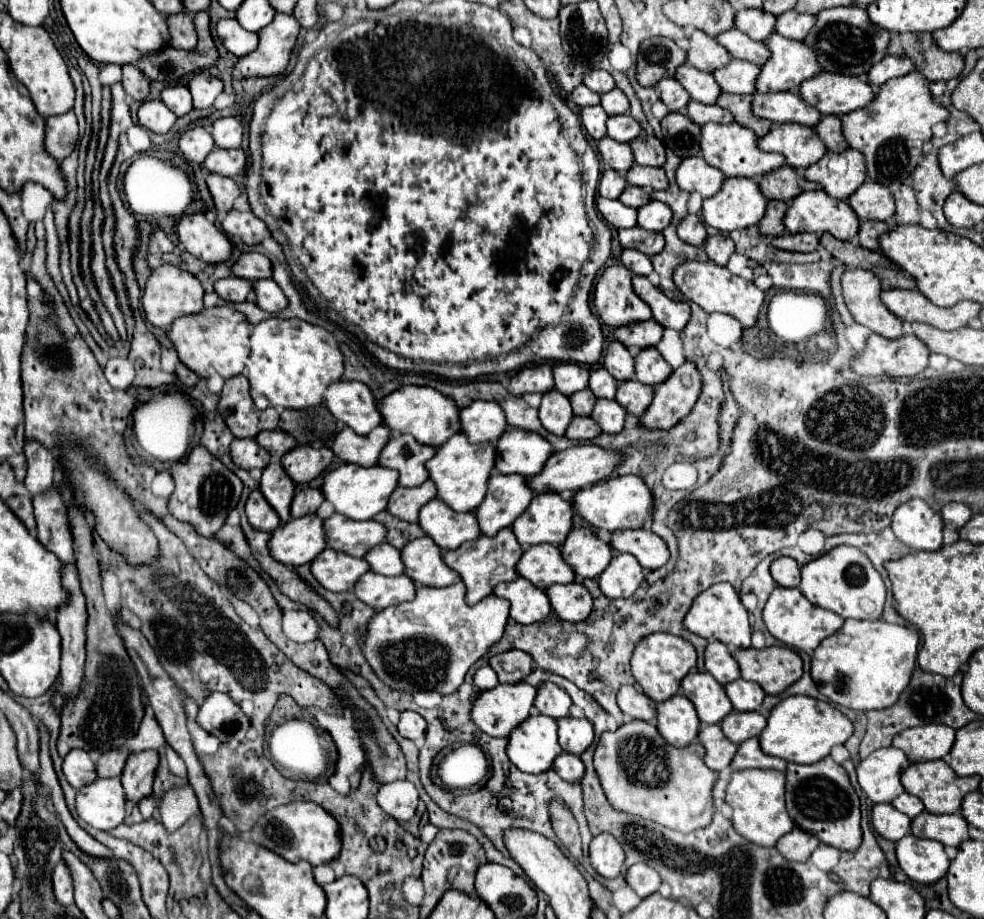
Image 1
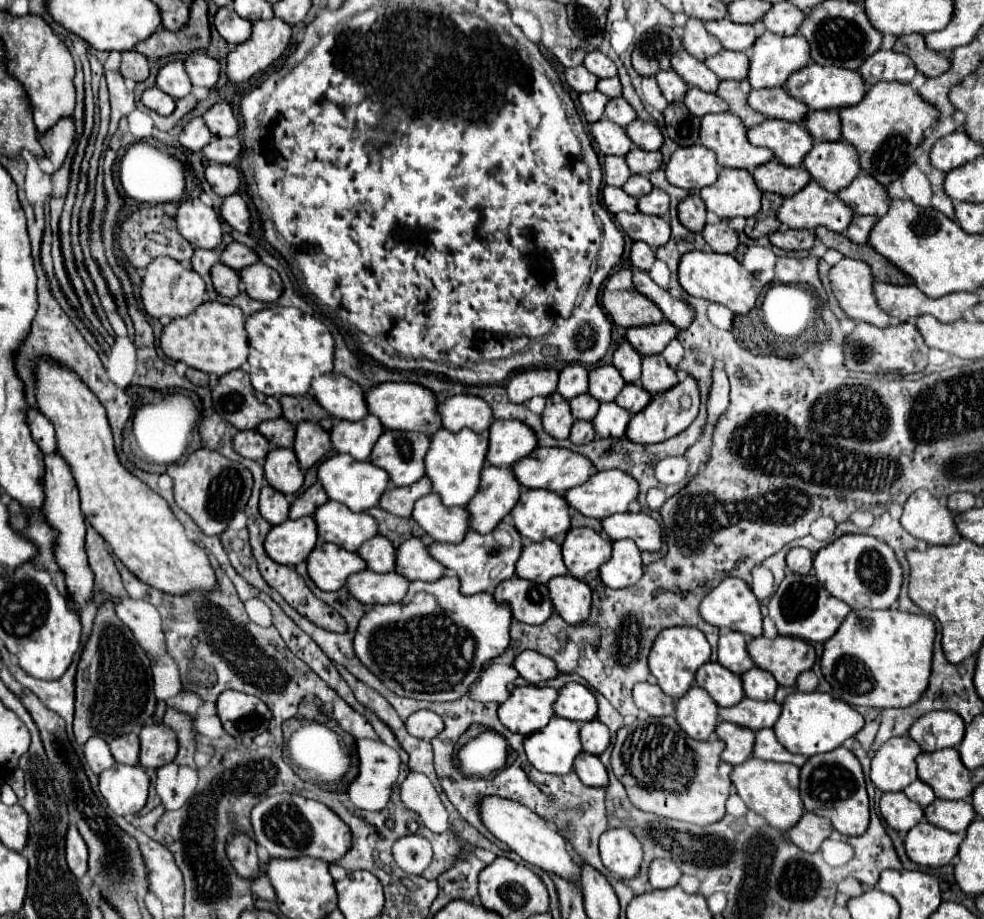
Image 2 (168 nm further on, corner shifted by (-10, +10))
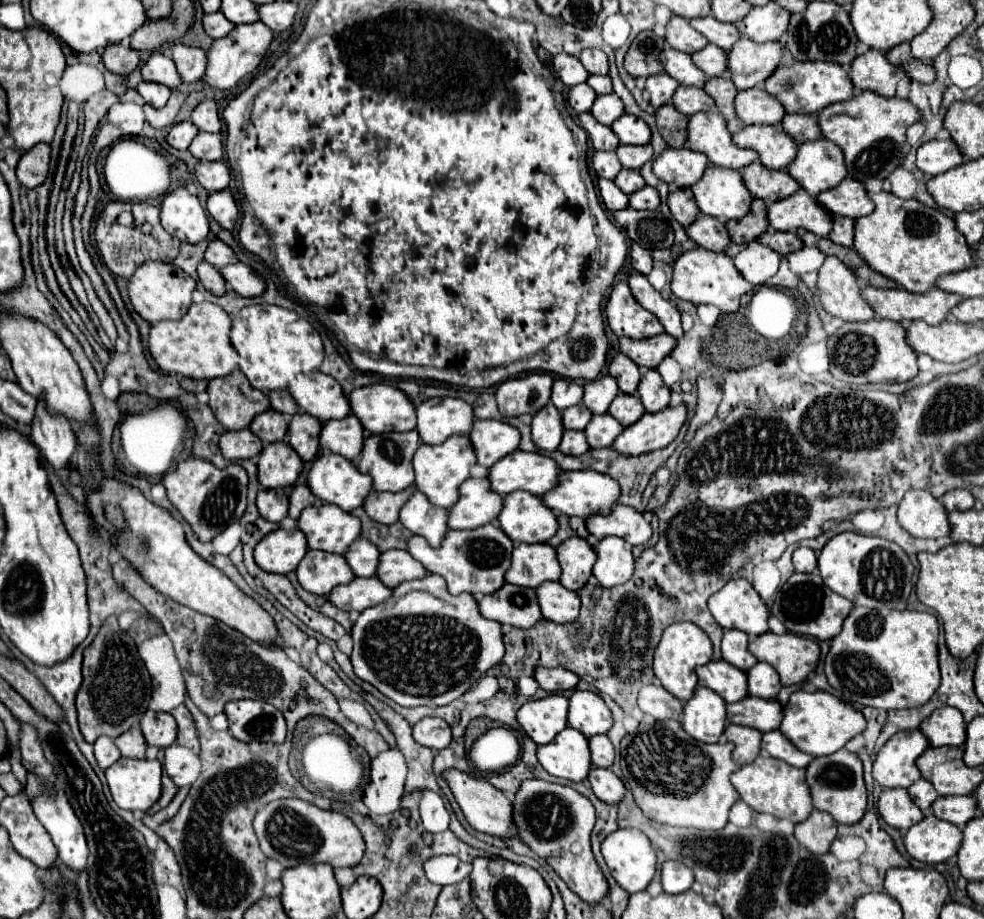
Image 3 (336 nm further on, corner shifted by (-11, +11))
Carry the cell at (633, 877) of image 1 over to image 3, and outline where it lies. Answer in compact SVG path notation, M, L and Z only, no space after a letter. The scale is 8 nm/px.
M669 860L667 864L663 864L661 884L663 884L663 890L665 890L667 894L687 892L693 882L695 882L695 876L693 876L691 868L687 868L683 862L679 862L679 860Z

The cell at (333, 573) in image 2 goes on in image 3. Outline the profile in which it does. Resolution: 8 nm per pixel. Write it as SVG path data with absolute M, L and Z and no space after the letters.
M309 550L297 566L297 580L303 590L315 596L327 596L335 586L351 582L355 576L339 554Z

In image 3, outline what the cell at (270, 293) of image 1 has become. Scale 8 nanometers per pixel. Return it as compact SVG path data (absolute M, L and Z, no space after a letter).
M231 264L231 266L225 266L221 270L221 276L225 278L227 284L231 284L231 288L245 296L245 298L253 298L253 296L259 296L265 292L265 282L245 264Z

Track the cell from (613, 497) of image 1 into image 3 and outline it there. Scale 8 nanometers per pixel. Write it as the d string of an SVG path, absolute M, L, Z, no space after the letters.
M591 470L561 472L555 488L551 488L549 492L545 492L541 496L543 504L547 508L551 508L553 512L561 512L567 516L579 516L579 518L587 518L587 516L599 514L599 512L609 512L611 506L617 502L617 498L619 498L619 484L615 484L615 480L611 480L609 476L591 472Z

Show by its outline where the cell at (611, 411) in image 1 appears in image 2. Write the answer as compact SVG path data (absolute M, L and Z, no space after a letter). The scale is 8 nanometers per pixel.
M614 401L602 403L598 415L594 417L594 429L598 437L622 437L626 433L630 413L616 405Z

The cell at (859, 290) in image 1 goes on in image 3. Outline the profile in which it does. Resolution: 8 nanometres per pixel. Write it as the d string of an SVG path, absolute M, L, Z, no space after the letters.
M827 256L819 268L817 290L823 310L835 318L871 320L875 316L871 306L859 296L859 280L835 256Z

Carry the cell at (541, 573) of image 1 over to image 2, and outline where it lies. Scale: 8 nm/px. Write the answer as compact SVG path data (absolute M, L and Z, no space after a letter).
M552 539L542 543L526 543L516 563L516 575L534 583L546 583L556 575L566 575L568 569L562 561L560 545Z

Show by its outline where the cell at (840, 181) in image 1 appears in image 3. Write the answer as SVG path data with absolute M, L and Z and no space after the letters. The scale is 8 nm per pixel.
M823 138L801 144L795 160L787 166L787 172L811 196L835 188L835 184L847 176L843 152L839 152L835 144L827 144Z

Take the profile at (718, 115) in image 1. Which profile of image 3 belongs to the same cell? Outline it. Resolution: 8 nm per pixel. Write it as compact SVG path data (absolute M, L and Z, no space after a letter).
M679 86L673 94L673 106L685 114L691 116L695 112L707 112L711 108L715 108L713 98L703 90L703 88L691 88L691 86Z

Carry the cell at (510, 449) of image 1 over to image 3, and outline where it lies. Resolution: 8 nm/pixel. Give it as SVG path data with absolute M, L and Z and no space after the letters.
M475 420L469 432L477 462L491 468L519 446L519 432L501 420Z

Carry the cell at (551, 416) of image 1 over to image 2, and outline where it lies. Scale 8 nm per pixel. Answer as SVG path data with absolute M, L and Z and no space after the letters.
M552 393L550 397L546 397L546 409L542 413L542 423L550 435L558 439L566 439L574 423L574 417L570 413L570 403L562 399L562 395L558 393Z

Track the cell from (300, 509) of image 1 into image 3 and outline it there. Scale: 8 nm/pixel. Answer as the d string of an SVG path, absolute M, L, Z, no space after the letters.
M305 484L293 486L293 492L289 496L289 516L293 520L297 520L299 514L301 514L301 510L307 508L307 506L313 506L315 502L317 502L315 496L311 496L311 492L307 492L307 486Z

